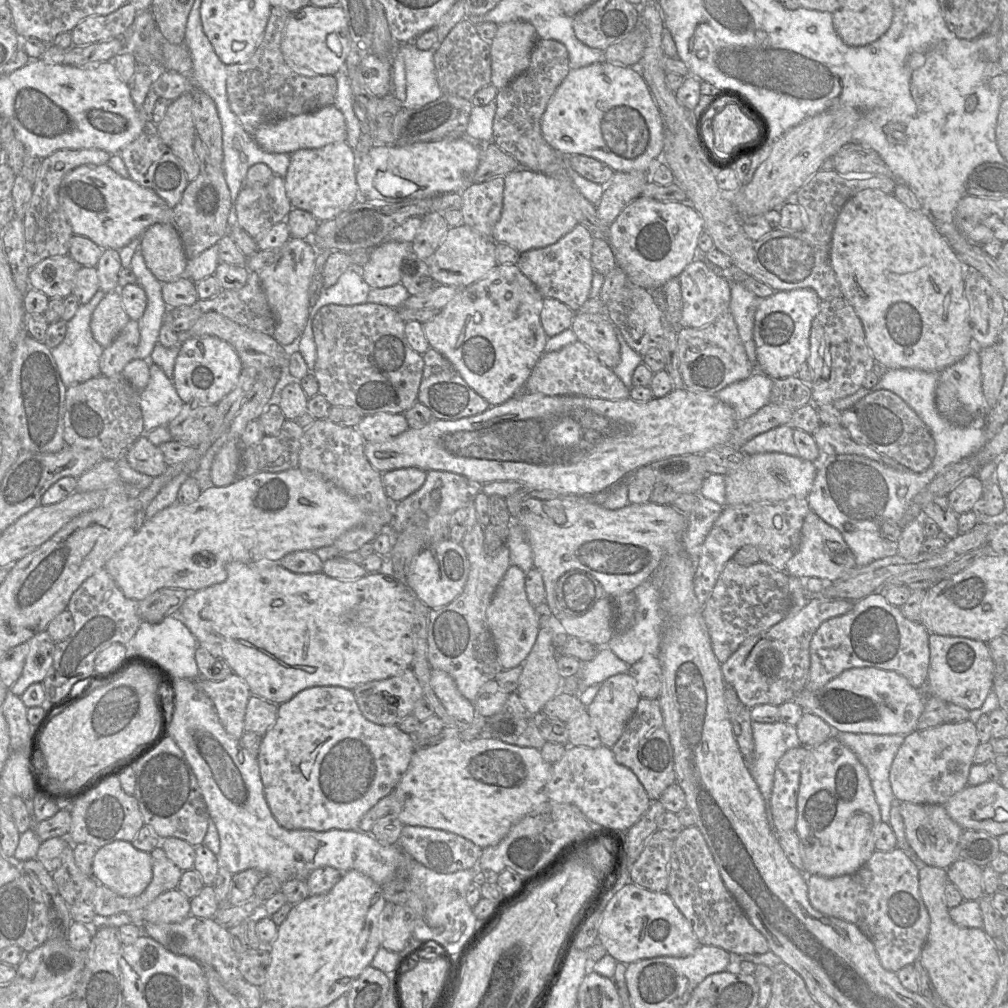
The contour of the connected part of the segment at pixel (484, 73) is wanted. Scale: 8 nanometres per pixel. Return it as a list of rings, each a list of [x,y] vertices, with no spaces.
[[[464,18],[457,23],[434,52],[436,78],[442,94],[470,100],[478,90],[490,85],[490,52],[490,42],[479,36],[469,19]]]

